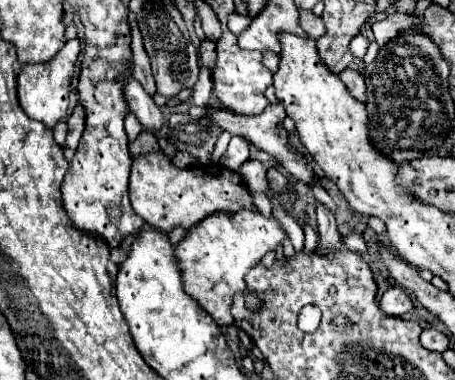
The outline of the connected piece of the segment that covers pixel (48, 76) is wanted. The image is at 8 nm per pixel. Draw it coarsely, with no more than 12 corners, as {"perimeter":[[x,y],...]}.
{"perimeter":[[80,40],[22,64],[22,110],[54,128],[66,116]]}

